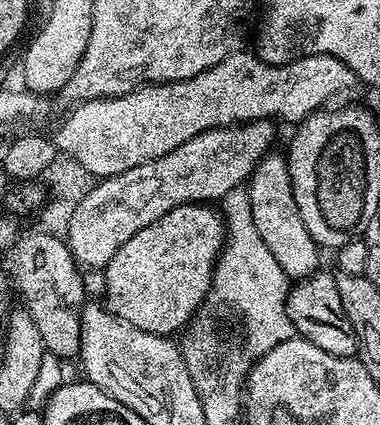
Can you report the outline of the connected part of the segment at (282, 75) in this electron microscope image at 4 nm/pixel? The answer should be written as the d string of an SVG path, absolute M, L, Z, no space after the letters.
M239 50L231 52L230 55L225 56L220 62L216 62L216 66L212 66L208 70L204 70L187 80L177 80L171 84L144 84L141 88L132 90L123 96L113 96L112 98L104 98L103 100L84 100L75 103L71 107L74 109L59 122L58 129L52 132L52 141L59 153L74 158L91 177L105 178L115 176L116 174L124 174L124 170L132 170L132 166L140 166L144 162L152 162L156 158L160 158L164 154L176 150L176 146L188 142L188 138L196 138L196 134L204 134L213 128L228 128L232 124L245 124L247 120L269 120L271 118L278 122L287 120L290 126L297 126L302 121L308 119L313 112L327 107L333 101L330 100L333 96L338 96L341 92L348 91L353 84L356 84L354 71L344 62L340 62L323 52L317 52L311 56L297 56L296 59L289 60L287 64L269 64L259 58L253 51L247 50L245 52L245 50Z

